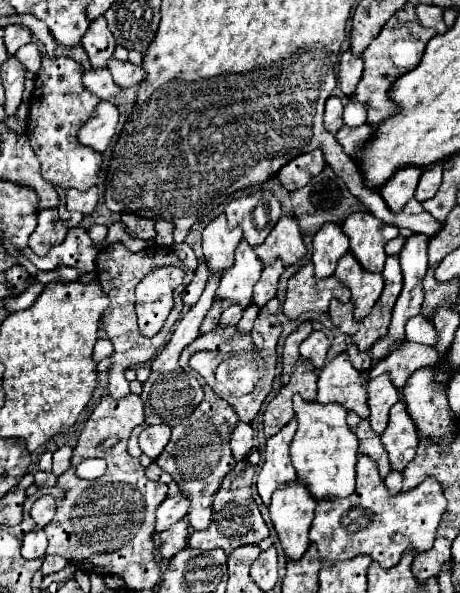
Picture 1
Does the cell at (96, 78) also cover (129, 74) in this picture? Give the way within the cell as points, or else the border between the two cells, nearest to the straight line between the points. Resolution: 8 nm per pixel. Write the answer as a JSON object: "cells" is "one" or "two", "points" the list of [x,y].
{"cells":"two","points":[[107,67],[107,69],[109,69],[110,71],[110,74],[112,75],[113,81],[119,87],[122,87],[122,89]]}

